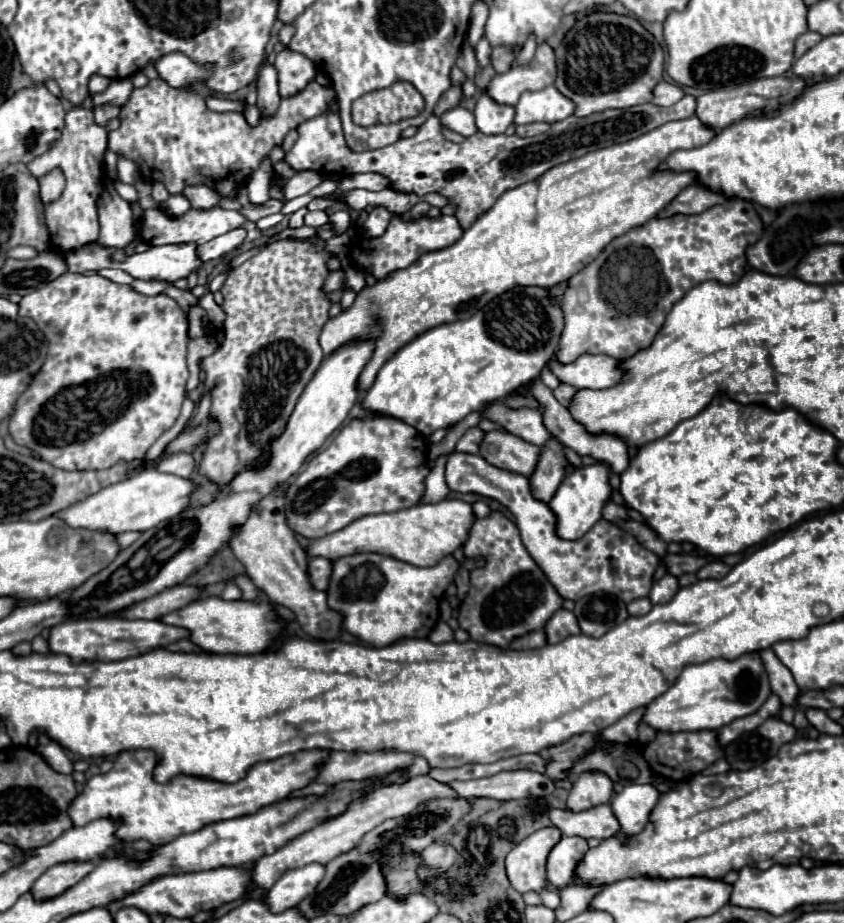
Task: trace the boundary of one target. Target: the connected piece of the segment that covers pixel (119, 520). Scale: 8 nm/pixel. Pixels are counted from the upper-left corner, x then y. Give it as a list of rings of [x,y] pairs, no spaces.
[[[144,469],[126,481],[114,483],[86,497],[76,505],[70,505],[68,509],[58,511],[56,515],[74,529],[78,527],[90,529],[90,531],[100,529],[116,535],[124,531],[148,531],[158,523],[186,511],[190,507],[190,495],[194,491],[196,491],[196,485],[190,479],[170,475],[170,473],[160,473],[158,469]]]

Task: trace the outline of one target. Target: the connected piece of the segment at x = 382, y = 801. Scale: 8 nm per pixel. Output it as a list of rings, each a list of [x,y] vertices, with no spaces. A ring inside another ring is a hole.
[[[420,775],[420,777],[414,777],[414,779],[406,781],[406,783],[402,783],[402,785],[380,787],[372,795],[354,801],[350,805],[350,809],[346,813],[342,813],[340,817],[330,819],[330,821],[314,827],[312,831],[308,831],[308,833],[300,835],[298,839],[290,841],[288,845],[284,845],[276,853],[264,855],[262,859],[258,859],[254,863],[254,875],[252,875],[256,885],[248,891],[250,899],[260,899],[262,893],[266,889],[270,889],[280,879],[280,875],[284,871],[300,869],[300,867],[304,867],[308,863],[322,863],[322,865],[326,865],[334,857],[338,857],[338,855],[348,853],[350,849],[354,849],[360,843],[360,839],[370,829],[374,829],[376,825],[380,825],[382,821],[392,819],[392,817],[406,817],[406,815],[410,815],[410,811],[416,809],[416,805],[420,805],[422,801],[434,799],[434,797],[454,797],[454,789],[448,783],[440,783],[440,781],[432,779],[430,775]]]

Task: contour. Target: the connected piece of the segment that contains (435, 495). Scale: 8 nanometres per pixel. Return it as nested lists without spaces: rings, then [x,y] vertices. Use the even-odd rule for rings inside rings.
[[[440,455],[434,461],[432,471],[428,473],[424,485],[426,485],[426,493],[422,497],[420,503],[438,503],[442,499],[446,499],[446,495],[450,493],[448,485],[446,485],[446,477],[444,477],[444,469],[446,469],[446,459],[448,455]]]

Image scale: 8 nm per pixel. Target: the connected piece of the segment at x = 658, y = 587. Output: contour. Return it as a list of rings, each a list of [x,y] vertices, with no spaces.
[[[666,573],[662,579],[658,579],[658,581],[654,583],[654,587],[652,587],[652,591],[650,591],[650,601],[652,601],[654,605],[656,605],[656,603],[666,603],[666,601],[670,601],[670,599],[676,595],[678,589],[680,589],[678,579],[676,579],[674,575]]]

